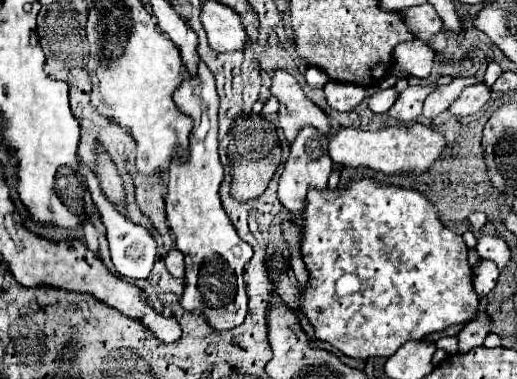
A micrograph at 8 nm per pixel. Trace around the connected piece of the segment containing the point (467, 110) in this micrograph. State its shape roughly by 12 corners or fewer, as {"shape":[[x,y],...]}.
{"shape":[[484,84],[468,86],[450,110],[438,116],[440,126],[452,116],[472,116],[490,100]]}

